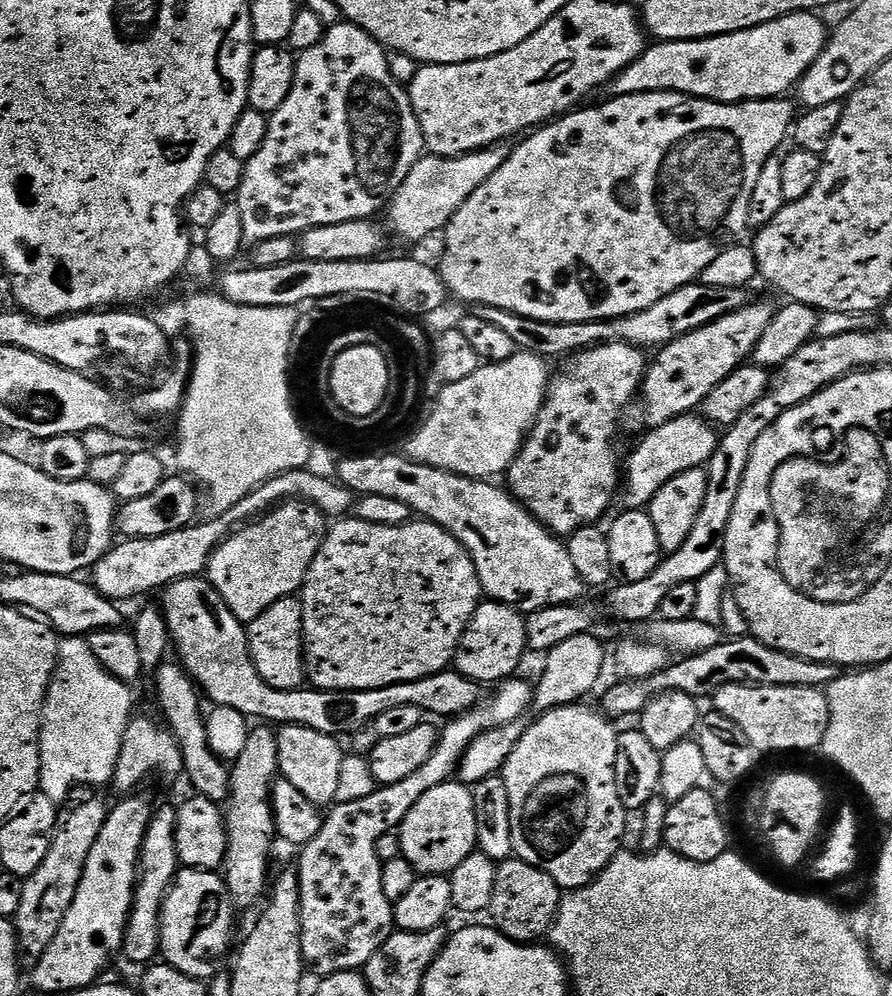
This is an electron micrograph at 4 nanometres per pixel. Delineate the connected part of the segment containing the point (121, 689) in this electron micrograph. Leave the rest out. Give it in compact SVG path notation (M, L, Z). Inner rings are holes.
M69 636L58 644L58 667L52 673L48 695L44 697L40 730L40 788L49 794L64 792L71 784L98 784L116 771L124 729L128 726L132 708L132 692L127 683L116 680L100 667L87 639Z

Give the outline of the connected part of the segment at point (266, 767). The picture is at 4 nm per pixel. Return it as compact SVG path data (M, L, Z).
M260 724L249 731L246 747L242 754L234 762L233 772L228 776L228 808L226 804L225 819L228 829L228 848L225 856L225 881L235 893L253 892L263 893L267 888L260 884L260 880L270 880L270 852L272 850L272 833L275 831L275 820L273 818L273 807L271 806L271 786L279 773L278 767L278 740L275 731L267 725Z

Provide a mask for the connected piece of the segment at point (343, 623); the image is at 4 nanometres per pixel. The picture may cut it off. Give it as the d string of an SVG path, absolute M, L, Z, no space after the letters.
M340 518L333 524L336 525L333 528L331 525L327 529L324 541L320 543L318 554L306 574L304 587L298 596L304 619L302 635L306 649L306 676L311 687L321 688L324 692L374 690L375 688L385 688L391 684L421 680L427 676L433 676L435 672L445 671L453 663L456 645L462 638L468 619L482 602L480 579L470 554L445 528L440 528L432 521L423 518L416 518L407 524L399 524L398 526L378 526L374 522L355 518Z

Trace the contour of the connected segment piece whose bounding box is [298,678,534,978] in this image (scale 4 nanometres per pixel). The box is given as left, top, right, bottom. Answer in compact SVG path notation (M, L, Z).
M509 678L495 689L492 701L481 703L455 718L449 719L448 724L438 732L436 748L430 758L421 768L414 770L402 782L386 784L377 787L376 791L366 798L357 801L336 804L323 817L323 824L317 837L305 844L300 853L300 950L304 955L305 965L317 972L317 977L332 976L336 972L354 972L363 969L364 965L374 958L374 954L394 931L394 904L386 898L382 890L382 861L376 853L376 843L382 834L393 831L403 821L404 816L420 801L422 794L428 788L445 783L453 775L463 757L464 752L484 732L493 728L506 726L510 722L523 717L526 710L533 707L533 685L527 684L521 678Z

